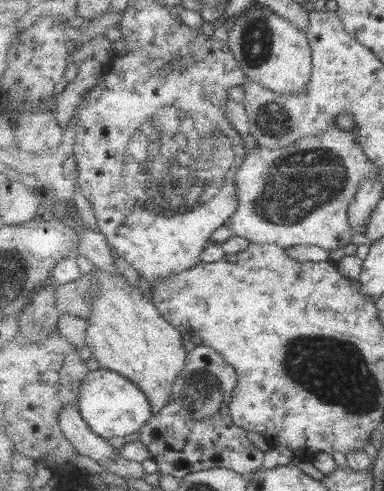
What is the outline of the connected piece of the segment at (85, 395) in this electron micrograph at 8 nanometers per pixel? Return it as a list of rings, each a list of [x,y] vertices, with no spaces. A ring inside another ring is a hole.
[[[109,369],[91,371],[83,381],[78,394],[82,417],[91,430],[101,438],[123,438],[141,430],[154,417],[150,398],[130,379]]]

